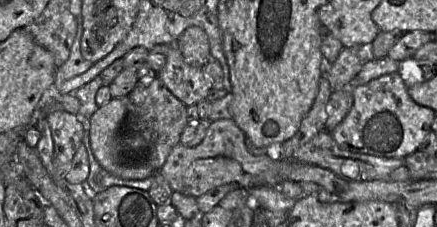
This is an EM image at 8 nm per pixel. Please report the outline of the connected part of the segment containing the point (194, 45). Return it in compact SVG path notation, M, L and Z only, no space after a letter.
M190 26L176 41L184 60L195 67L204 68L212 59L207 33L198 26Z

